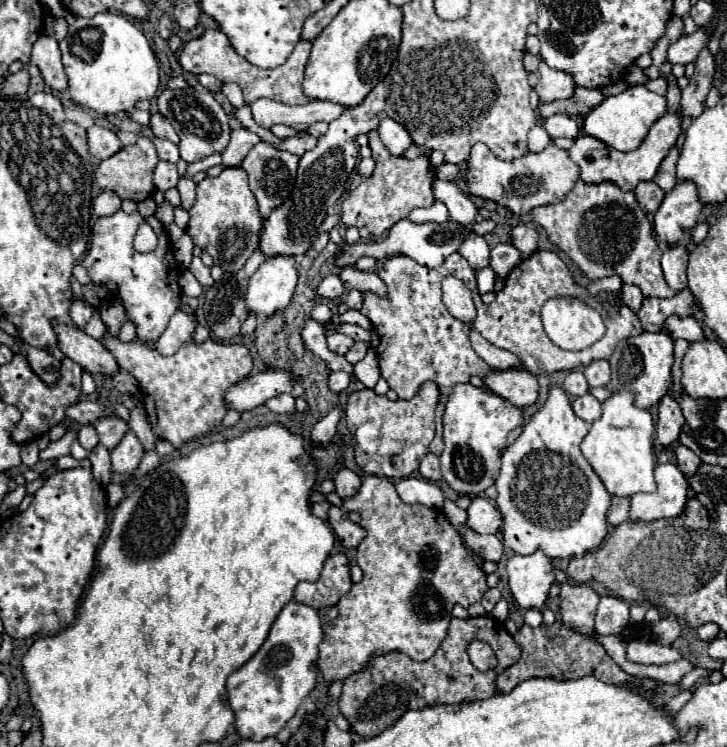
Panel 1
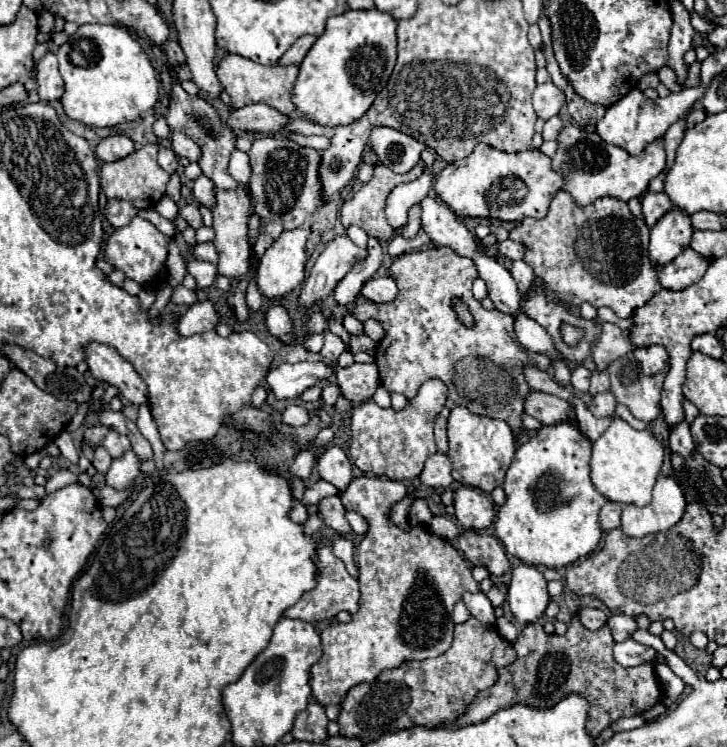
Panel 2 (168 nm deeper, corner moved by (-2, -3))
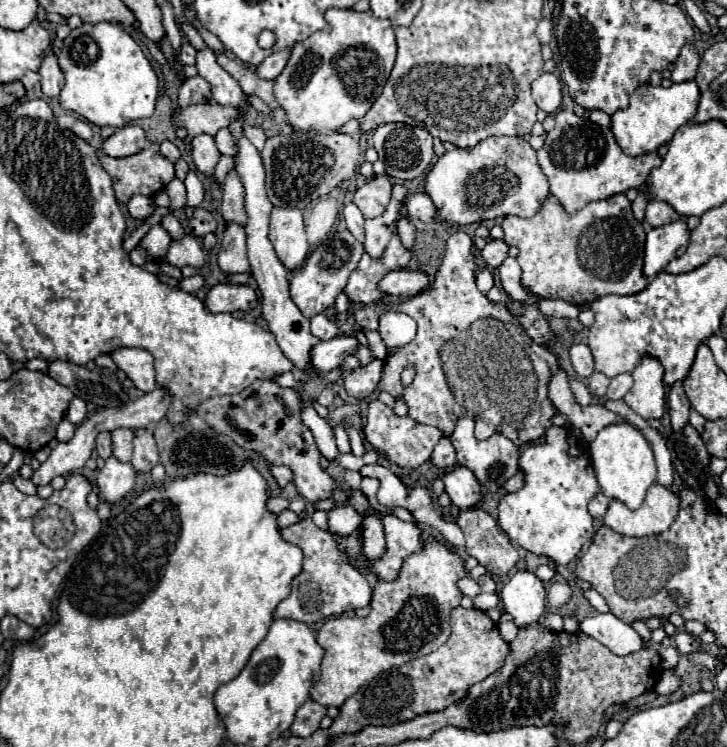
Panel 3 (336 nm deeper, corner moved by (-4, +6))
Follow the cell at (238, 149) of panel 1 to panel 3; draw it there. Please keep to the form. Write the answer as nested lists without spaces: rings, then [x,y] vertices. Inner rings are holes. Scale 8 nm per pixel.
[[[248,126],[248,128],[246,128],[246,136],[248,136],[248,140],[252,140],[252,144],[256,144],[258,150],[264,148],[264,142],[266,142],[266,138],[268,138],[262,126]]]

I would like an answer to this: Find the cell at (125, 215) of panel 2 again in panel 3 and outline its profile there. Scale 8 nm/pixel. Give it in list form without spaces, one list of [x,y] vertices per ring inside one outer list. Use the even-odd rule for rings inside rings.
[[[132,196],[132,200],[128,202],[128,212],[132,214],[132,218],[138,218],[138,220],[146,220],[154,210],[156,210],[156,204],[150,196]]]

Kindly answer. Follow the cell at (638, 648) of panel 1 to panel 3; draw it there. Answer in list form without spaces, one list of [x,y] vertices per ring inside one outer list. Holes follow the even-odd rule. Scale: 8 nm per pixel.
[[[596,614],[584,618],[580,622],[580,628],[584,634],[602,642],[606,648],[610,648],[610,652],[618,656],[632,654],[644,646],[638,632],[630,624],[616,618],[614,614]]]

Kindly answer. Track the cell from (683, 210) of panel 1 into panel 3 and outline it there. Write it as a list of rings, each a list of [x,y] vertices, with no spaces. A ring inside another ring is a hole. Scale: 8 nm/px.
[[[676,220],[660,228],[650,228],[644,246],[644,266],[642,266],[644,276],[654,278],[658,272],[666,268],[670,260],[682,256],[688,248],[688,236],[690,230],[682,220]]]

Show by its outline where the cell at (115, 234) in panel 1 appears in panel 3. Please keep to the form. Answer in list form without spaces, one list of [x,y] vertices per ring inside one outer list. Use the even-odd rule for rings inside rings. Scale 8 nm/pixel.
[[[156,224],[156,226],[152,226],[152,228],[148,230],[148,234],[140,240],[140,246],[144,246],[144,248],[148,250],[148,256],[152,256],[154,260],[160,260],[160,258],[166,256],[170,242],[172,242],[170,234],[168,234],[160,224]]]

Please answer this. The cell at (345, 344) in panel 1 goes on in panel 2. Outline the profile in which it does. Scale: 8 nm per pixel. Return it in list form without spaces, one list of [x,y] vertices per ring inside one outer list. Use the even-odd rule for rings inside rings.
[[[326,329],[326,331],[324,331],[324,347],[322,347],[320,355],[322,355],[326,361],[330,361],[332,365],[336,365],[340,353],[344,353],[344,351],[346,351],[346,343],[344,343],[338,335],[334,335],[334,333],[330,333],[330,331]]]

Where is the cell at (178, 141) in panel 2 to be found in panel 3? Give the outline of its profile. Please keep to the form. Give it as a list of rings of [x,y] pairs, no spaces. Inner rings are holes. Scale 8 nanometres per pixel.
[[[200,134],[192,140],[192,160],[198,172],[202,172],[204,176],[212,176],[214,168],[220,160],[218,156],[218,148],[214,144],[214,138],[208,134]]]

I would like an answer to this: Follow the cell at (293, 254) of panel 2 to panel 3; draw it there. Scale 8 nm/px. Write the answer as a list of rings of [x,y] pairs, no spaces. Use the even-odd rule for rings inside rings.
[[[274,208],[270,214],[270,240],[288,270],[296,270],[308,254],[300,208]]]

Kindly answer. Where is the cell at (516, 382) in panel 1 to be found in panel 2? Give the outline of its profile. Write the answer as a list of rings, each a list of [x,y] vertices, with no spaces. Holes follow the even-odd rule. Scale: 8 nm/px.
[[[530,391],[526,395],[524,411],[526,415],[532,415],[544,425],[556,425],[560,421],[574,419],[574,413],[568,407],[568,401],[550,393],[542,393],[542,391]]]

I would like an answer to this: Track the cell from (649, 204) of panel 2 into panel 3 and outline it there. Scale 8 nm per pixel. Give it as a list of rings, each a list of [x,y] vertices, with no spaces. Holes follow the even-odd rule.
[[[650,200],[648,202],[648,208],[646,208],[646,226],[658,228],[658,226],[664,226],[664,224],[674,222],[678,218],[680,216],[676,214],[676,210],[670,204],[656,202],[656,200]]]

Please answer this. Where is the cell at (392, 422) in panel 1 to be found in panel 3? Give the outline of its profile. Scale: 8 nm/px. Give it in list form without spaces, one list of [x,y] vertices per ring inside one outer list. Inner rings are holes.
[[[380,400],[370,402],[368,422],[366,422],[364,434],[366,434],[366,442],[372,448],[376,448],[390,462],[394,462],[394,464],[398,464],[402,468],[418,468],[418,466],[422,466],[426,460],[430,460],[434,446],[442,438],[442,432],[438,428],[420,424],[420,422],[412,420],[410,416],[396,416],[394,410],[390,406],[382,404]]]

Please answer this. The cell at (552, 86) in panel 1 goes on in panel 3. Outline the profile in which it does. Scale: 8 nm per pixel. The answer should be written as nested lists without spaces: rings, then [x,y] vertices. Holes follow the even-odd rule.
[[[542,74],[532,82],[532,98],[548,114],[554,114],[554,110],[562,104],[562,84],[554,74]]]

